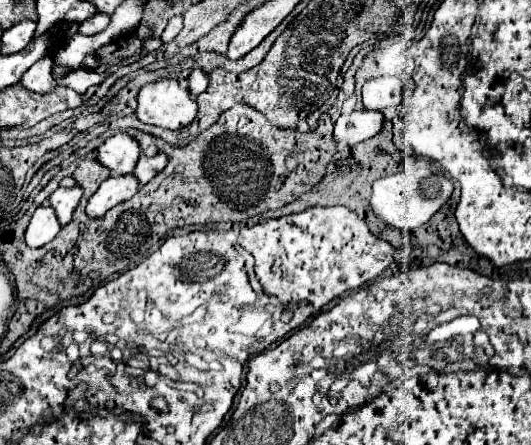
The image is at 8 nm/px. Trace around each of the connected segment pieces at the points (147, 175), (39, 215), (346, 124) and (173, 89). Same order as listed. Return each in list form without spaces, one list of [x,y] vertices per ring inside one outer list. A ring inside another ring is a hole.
[[[159,152],[159,154],[151,156],[151,158],[147,158],[145,154],[141,154],[141,158],[139,158],[137,166],[135,166],[133,176],[137,176],[139,186],[145,186],[145,184],[147,184],[155,174],[159,174],[165,166],[167,166],[167,156],[165,156],[165,154]]]
[[[39,206],[25,230],[25,244],[29,248],[41,248],[53,240],[59,230],[61,226],[55,218],[55,212],[49,206]]]
[[[355,110],[351,114],[341,114],[335,122],[335,140],[357,144],[379,134],[385,122],[383,112],[379,110]]]
[[[163,78],[153,84],[145,84],[137,94],[135,116],[143,124],[179,130],[191,124],[195,114],[195,100],[191,100],[189,90],[183,88],[177,80]]]

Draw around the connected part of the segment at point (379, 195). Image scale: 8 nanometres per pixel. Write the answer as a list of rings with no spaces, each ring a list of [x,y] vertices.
[[[429,164],[423,168],[413,168],[411,172],[397,172],[379,178],[373,184],[373,196],[371,196],[371,206],[375,214],[383,218],[389,226],[399,230],[413,230],[423,226],[435,212],[441,210],[441,206],[453,194],[451,180],[445,178],[435,166],[439,164]]]

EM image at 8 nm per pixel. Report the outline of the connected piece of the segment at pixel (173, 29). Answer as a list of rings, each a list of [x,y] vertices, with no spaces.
[[[173,16],[173,18],[169,20],[169,24],[165,26],[165,30],[163,30],[163,34],[161,34],[161,40],[163,40],[163,42],[169,42],[171,38],[175,38],[175,36],[181,32],[181,28],[183,28],[183,18],[181,18],[181,16]]]

